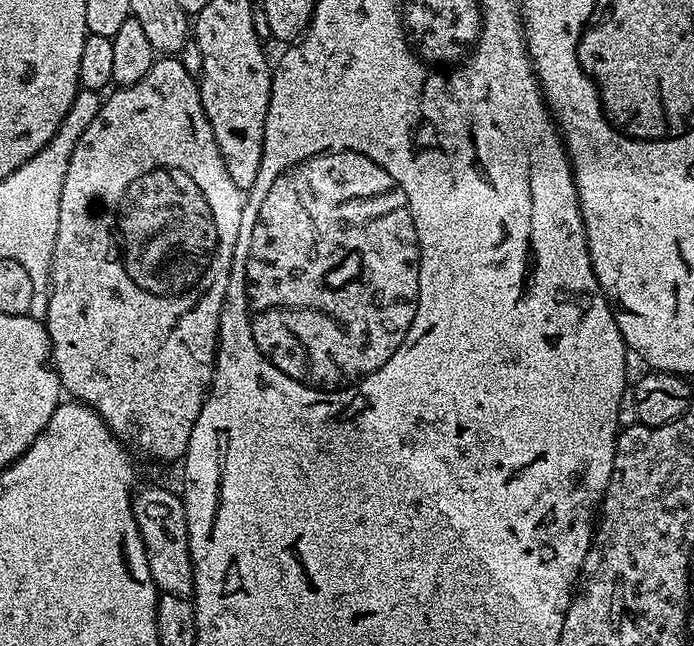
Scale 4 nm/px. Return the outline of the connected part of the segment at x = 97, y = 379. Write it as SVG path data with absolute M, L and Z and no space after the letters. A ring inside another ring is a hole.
M180 58L157 59L146 78L112 91L107 93L109 96L103 97L98 114L94 114L90 126L82 130L82 138L78 138L78 146L74 146L74 154L70 154L70 166L66 166L66 182L62 182L58 238L54 242L52 255L46 317L50 360L56 369L56 375L60 377L61 389L67 395L69 392L73 401L93 408L104 419L109 430L120 439L121 444L131 446L137 453L148 452L152 460L179 461L188 448L194 422L198 422L204 398L212 387L212 373L216 371L220 311L224 308L238 226L242 226L246 192L245 189L234 186L230 174L226 174L226 162L218 150L214 130L206 118L206 110L202 110L197 77L188 73L187 66Z

